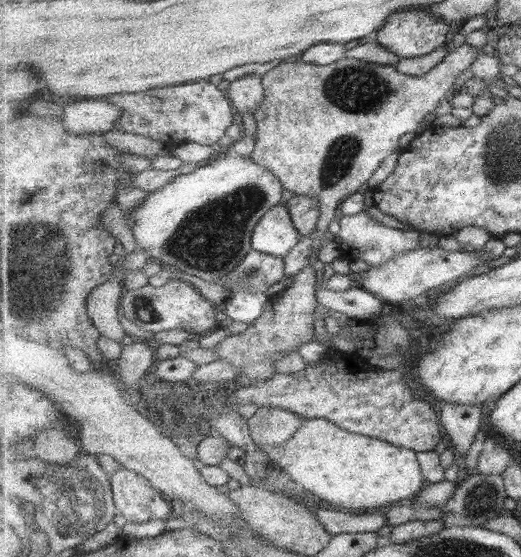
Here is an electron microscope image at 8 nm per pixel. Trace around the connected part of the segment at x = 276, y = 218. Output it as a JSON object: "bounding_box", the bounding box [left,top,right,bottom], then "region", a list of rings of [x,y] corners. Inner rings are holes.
{"bounding_box":[253,203,301,259],"region":[[[281,203],[270,209],[255,227],[253,249],[286,259],[301,238],[288,206]]]}

